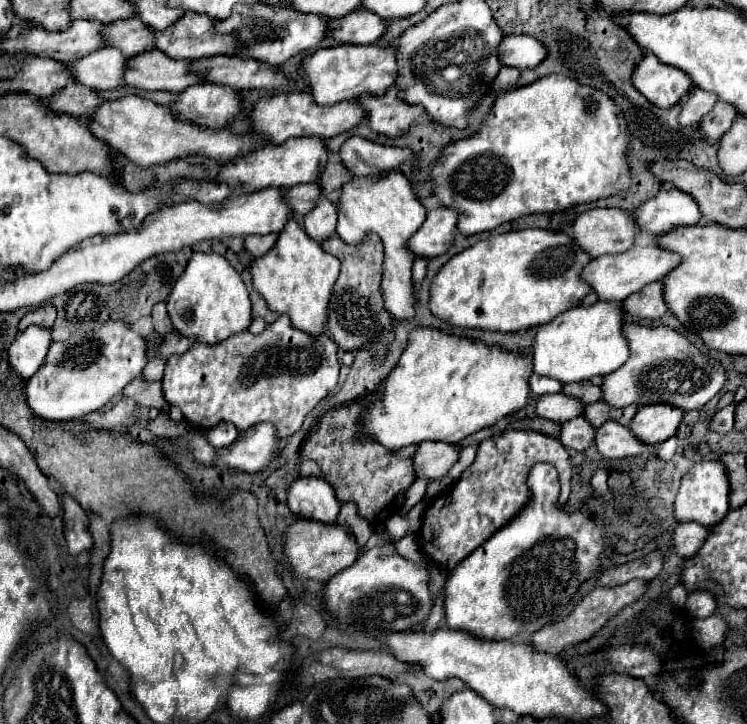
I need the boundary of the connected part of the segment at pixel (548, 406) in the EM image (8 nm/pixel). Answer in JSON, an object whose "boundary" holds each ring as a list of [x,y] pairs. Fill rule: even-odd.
{"boundary":[[[554,393],[554,395],[542,395],[538,399],[538,415],[556,423],[570,421],[574,417],[584,415],[584,401],[572,395],[564,393]]]}

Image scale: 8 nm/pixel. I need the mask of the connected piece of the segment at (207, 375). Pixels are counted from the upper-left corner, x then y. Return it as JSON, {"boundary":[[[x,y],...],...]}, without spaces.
{"boundary":[[[280,315],[260,335],[242,331],[218,345],[196,343],[186,353],[172,355],[166,363],[162,379],[164,397],[170,405],[180,407],[184,419],[202,431],[208,431],[218,423],[234,423],[238,431],[246,431],[256,423],[270,421],[276,425],[278,435],[284,439],[294,435],[302,427],[304,417],[336,387],[340,371],[336,353],[338,347],[326,333],[312,337],[292,327],[286,315]]]}

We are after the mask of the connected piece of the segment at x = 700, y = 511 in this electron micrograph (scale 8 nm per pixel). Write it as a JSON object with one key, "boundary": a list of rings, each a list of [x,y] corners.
{"boundary":[[[700,461],[688,469],[688,473],[680,481],[680,489],[674,501],[674,515],[680,523],[686,521],[696,521],[704,527],[714,527],[718,525],[730,511],[728,505],[728,493],[730,493],[730,483],[726,479],[726,467],[722,461]]]}

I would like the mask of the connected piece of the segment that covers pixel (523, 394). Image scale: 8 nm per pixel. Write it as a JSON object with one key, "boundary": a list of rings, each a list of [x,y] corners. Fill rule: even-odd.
{"boundary":[[[414,329],[402,361],[398,361],[398,369],[390,373],[390,381],[386,381],[384,391],[366,409],[362,417],[362,433],[392,451],[412,443],[418,445],[422,441],[444,441],[458,445],[468,435],[496,425],[508,413],[524,409],[530,403],[530,375],[530,353],[506,351],[498,345],[486,345],[482,341],[458,337],[440,329]]]}

